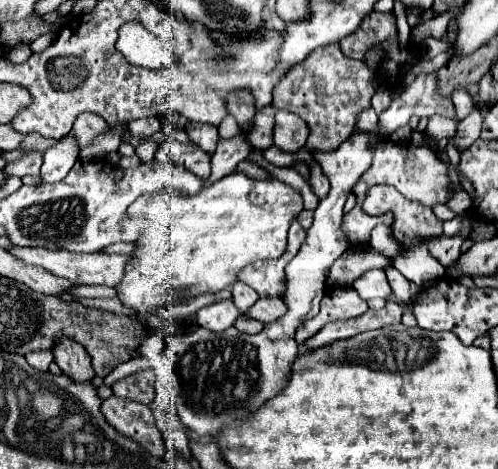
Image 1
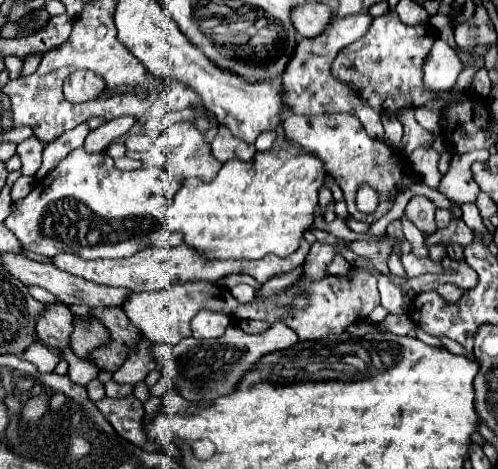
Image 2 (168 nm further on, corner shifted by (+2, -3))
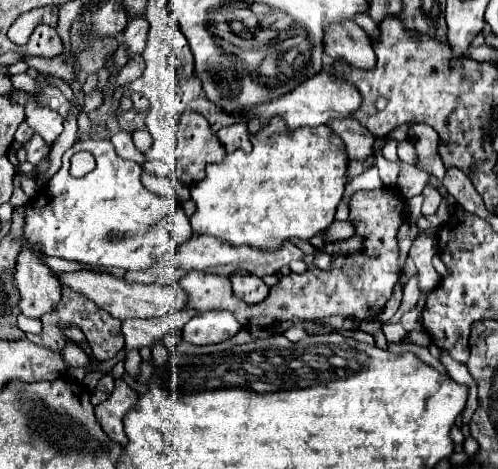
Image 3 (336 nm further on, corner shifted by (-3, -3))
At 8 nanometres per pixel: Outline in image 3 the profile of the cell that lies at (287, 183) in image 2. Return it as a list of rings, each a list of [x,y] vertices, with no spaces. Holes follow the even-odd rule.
[[[270,122],[270,126],[264,126],[252,136],[252,144],[254,150],[250,154],[236,150],[228,154],[222,164],[206,166],[206,178],[190,188],[190,200],[196,204],[196,210],[190,216],[192,230],[196,234],[216,236],[232,246],[246,244],[264,252],[278,252],[292,238],[310,242],[314,234],[332,224],[334,210],[342,200],[348,158],[340,138],[334,138],[326,126],[286,130],[282,122]]]

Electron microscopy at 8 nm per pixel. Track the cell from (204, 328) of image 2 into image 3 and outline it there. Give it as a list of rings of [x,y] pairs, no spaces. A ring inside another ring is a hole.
[[[208,310],[194,316],[184,328],[184,342],[206,346],[232,338],[242,326],[228,310]]]

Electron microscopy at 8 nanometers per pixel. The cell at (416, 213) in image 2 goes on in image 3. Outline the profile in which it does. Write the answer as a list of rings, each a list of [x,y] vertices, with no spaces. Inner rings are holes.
[[[424,188],[422,190],[422,196],[424,196],[424,204],[422,204],[422,216],[430,216],[430,214],[436,214],[440,202],[442,202],[442,196],[436,188]]]

